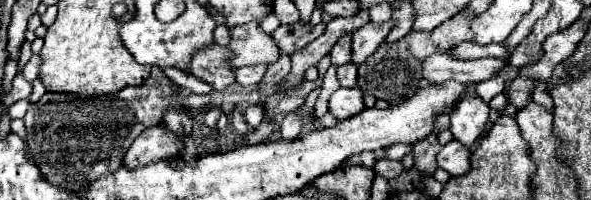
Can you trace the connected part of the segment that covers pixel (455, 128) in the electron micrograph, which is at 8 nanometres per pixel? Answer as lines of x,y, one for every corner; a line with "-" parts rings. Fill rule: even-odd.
463,97
451,113
449,129
459,143
471,147
485,133
487,121
489,121
489,105
483,103
479,97
475,99

